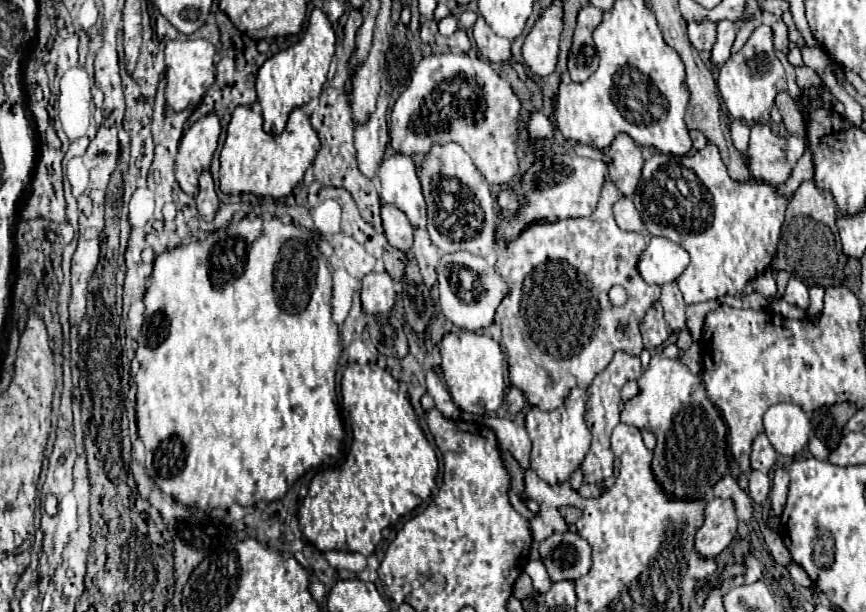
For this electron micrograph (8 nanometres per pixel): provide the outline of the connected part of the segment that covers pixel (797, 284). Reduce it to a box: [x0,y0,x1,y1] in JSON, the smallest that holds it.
[783,276,809,308]

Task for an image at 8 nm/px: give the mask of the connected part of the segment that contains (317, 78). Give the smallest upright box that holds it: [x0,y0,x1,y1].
[257,8,335,134]

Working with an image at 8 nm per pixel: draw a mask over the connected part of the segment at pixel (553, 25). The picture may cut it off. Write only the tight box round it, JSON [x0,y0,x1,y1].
[523,4,563,76]

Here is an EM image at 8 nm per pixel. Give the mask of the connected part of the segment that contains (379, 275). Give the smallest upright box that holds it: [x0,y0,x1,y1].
[361,272,395,314]

